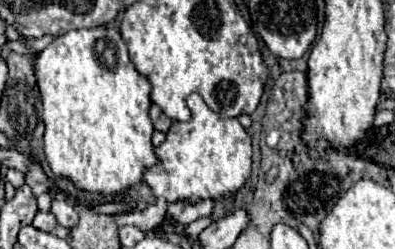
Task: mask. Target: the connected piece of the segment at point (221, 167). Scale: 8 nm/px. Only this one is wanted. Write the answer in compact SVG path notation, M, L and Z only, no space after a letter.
M197 93L187 98L187 105L192 113L191 119L171 125L165 133L165 141L155 147L159 163L143 173L143 179L151 187L153 195L163 197L169 203L179 199L219 199L237 191L251 175L251 137L241 123L211 111Z

